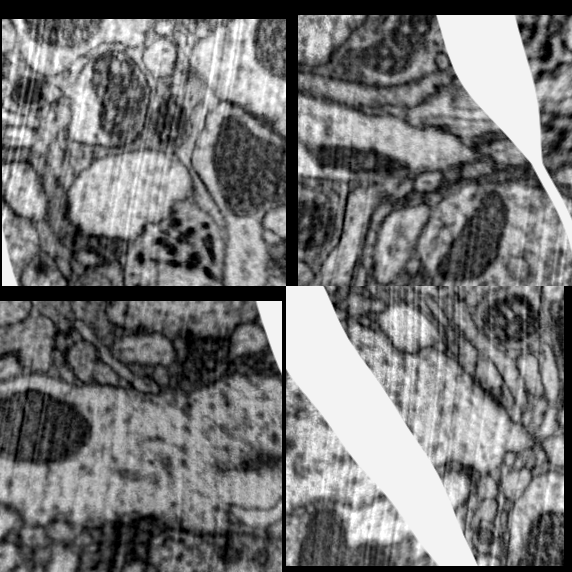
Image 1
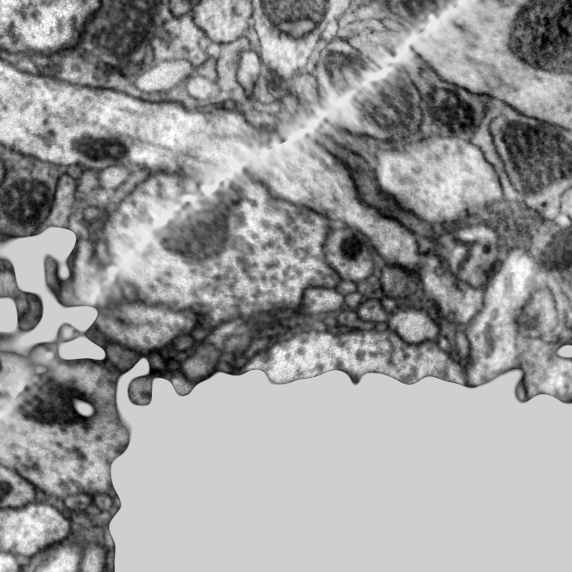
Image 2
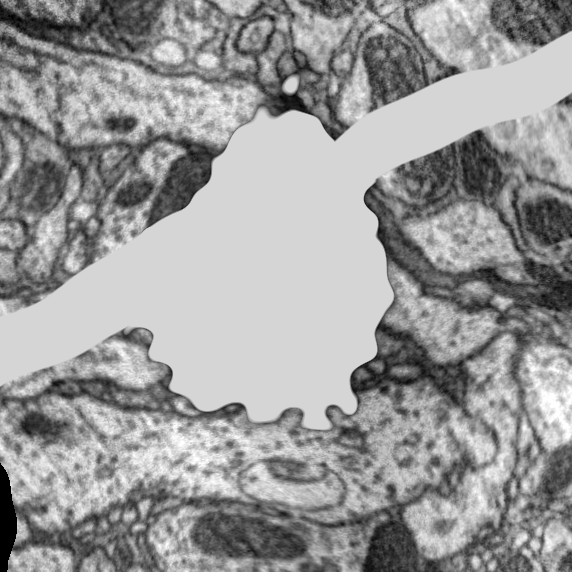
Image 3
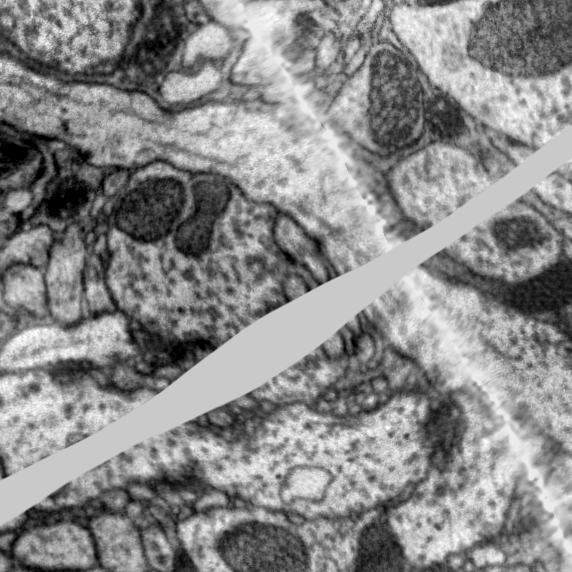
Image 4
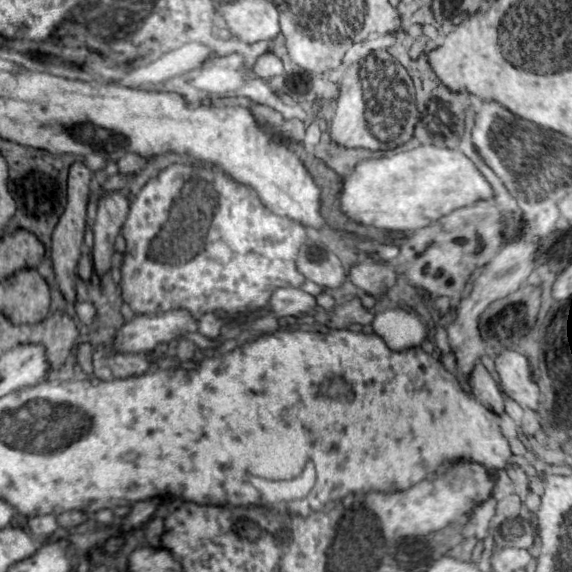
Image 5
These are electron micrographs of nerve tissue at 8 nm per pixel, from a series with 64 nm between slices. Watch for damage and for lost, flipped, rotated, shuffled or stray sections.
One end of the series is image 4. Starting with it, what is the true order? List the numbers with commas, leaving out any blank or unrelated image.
4, 3, 2, 5, 1

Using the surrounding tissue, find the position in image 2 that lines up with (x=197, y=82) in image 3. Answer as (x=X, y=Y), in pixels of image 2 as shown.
(x=187, y=111)

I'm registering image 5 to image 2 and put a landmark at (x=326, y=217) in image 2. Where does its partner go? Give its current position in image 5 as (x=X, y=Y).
(x=296, y=226)

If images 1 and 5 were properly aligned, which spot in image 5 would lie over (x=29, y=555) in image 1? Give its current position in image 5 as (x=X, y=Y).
(x=32, y=544)

